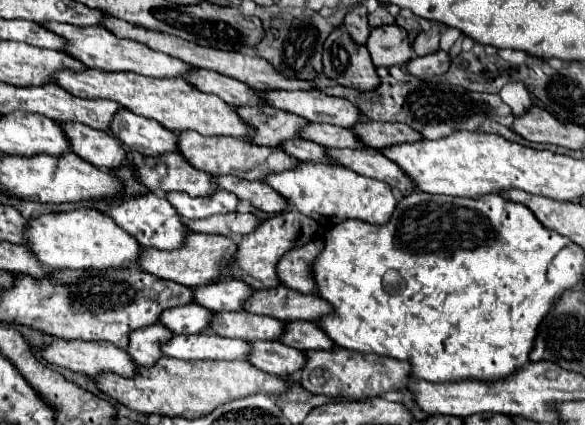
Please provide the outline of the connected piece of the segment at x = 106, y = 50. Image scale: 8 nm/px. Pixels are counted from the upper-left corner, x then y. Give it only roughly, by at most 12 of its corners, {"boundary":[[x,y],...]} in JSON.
{"boundary":[[43,23],[85,67],[179,77],[189,65],[101,25]]}

